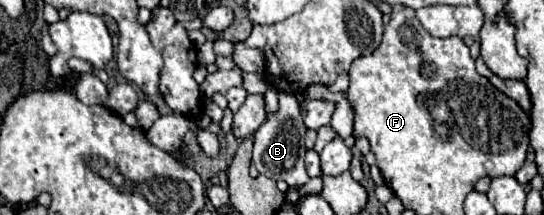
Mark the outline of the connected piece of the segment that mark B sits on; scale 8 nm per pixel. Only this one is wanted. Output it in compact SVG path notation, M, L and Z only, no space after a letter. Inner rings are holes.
M279 93L279 109L267 117L267 121L255 131L253 135L253 163L259 173L279 181L287 181L289 187L299 187L309 181L309 175L303 165L305 157L305 125L303 125L303 115L301 115L301 105L295 95L291 93Z

